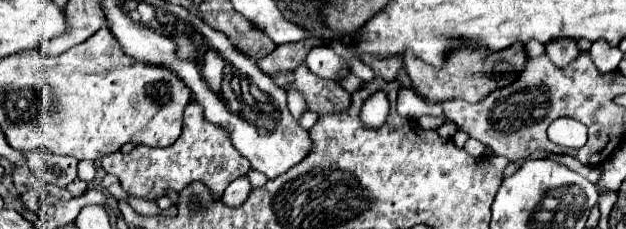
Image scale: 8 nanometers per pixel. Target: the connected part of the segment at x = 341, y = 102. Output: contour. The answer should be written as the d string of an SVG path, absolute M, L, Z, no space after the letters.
M301 63L293 71L293 75L295 81L291 87L305 97L307 109L315 113L325 113L325 111L343 111L345 107L349 107L349 93L341 89L337 81L323 79L311 73L305 63Z

